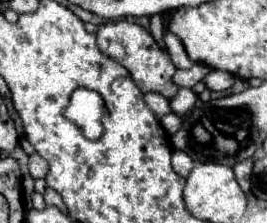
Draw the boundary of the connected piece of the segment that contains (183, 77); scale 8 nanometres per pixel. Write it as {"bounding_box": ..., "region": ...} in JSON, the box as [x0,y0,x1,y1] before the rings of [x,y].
{"bounding_box":[173,63,211,87],"region":[[[193,63],[191,69],[187,69],[187,71],[177,71],[175,77],[173,77],[173,83],[179,85],[179,87],[193,87],[195,83],[203,81],[207,73],[211,73],[211,67],[207,67],[207,65],[203,65],[203,63]]]}

